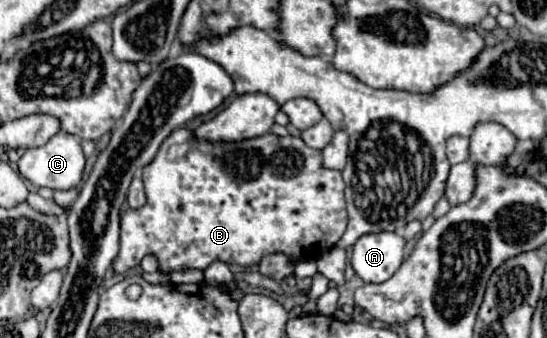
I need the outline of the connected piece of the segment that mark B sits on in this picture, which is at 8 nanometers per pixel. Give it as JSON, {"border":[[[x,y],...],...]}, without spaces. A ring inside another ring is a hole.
{"border":[[[181,127],[181,129],[175,129],[163,141],[163,147],[159,149],[159,155],[155,157],[155,161],[143,169],[143,183],[145,183],[147,203],[139,209],[121,209],[121,249],[119,249],[119,255],[113,261],[113,273],[125,273],[125,271],[137,267],[141,263],[141,259],[149,253],[157,257],[159,271],[163,271],[163,273],[185,271],[185,269],[203,271],[215,259],[219,259],[223,263],[235,263],[235,265],[241,265],[241,267],[251,267],[251,265],[257,265],[263,259],[263,255],[271,255],[271,253],[285,253],[291,261],[301,261],[303,255],[307,255],[307,253],[315,255],[315,253],[325,253],[325,251],[333,249],[337,245],[337,241],[343,237],[345,227],[347,227],[347,211],[345,211],[345,197],[343,197],[345,183],[341,179],[341,173],[325,169],[321,165],[321,151],[307,147],[301,137],[293,137],[293,135],[277,137],[273,133],[267,133],[267,135],[243,139],[243,141],[237,141],[237,143],[223,143],[223,141],[197,139],[191,129]]]}

